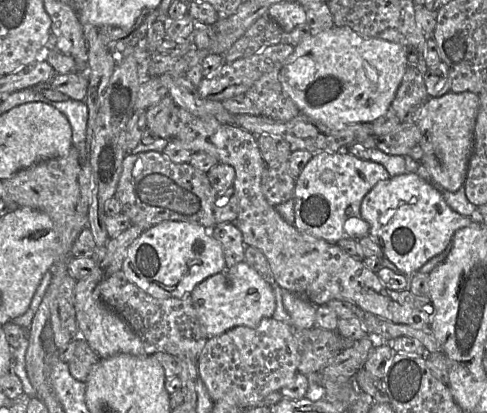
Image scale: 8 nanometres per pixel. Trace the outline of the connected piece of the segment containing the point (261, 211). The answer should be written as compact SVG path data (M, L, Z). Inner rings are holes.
M174 107L169 118L167 131L171 139L177 139L188 145L193 153L206 153L215 157L219 163L234 168L233 188L239 198L239 214L235 224L242 233L245 246L258 248L264 253L270 264L274 281L282 289L291 291L315 305L326 304L332 299L346 299L352 301L361 309L393 323L408 324L416 328L430 325L431 304L421 302L409 290L388 289L381 282L377 273L369 270L362 260L351 257L337 244L313 238L299 231L294 225L287 223L276 208L267 202L262 191L262 175L266 164L261 156L255 135L234 124L221 123L212 115L197 116L180 107Z

